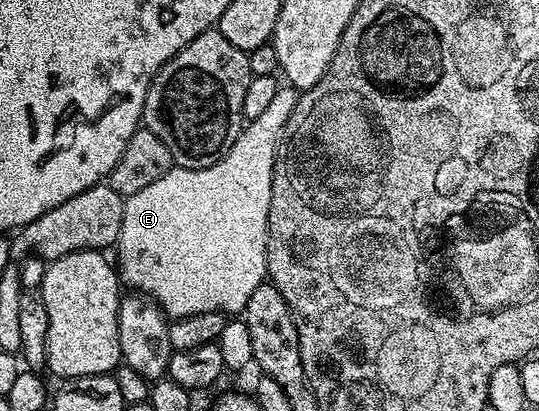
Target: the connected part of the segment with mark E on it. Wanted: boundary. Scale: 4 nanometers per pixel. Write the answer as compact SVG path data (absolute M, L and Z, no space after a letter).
M282 86L274 94L270 107L259 118L241 127L240 137L222 159L209 168L181 168L173 166L158 182L127 197L122 210L122 230L114 245L118 275L129 289L151 296L164 311L165 317L181 320L194 314L243 313L250 294L265 283L268 271L268 211L272 171L276 165L276 151L284 135L286 122L294 114L297 89Z

